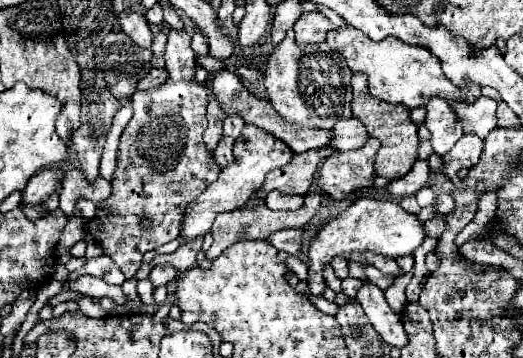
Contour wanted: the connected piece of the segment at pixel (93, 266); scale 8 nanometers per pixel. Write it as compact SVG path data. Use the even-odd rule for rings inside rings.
M99 256L99 258L93 258L89 260L83 268L75 270L69 274L67 282L75 282L79 276L83 274L91 274L91 276L97 276L97 278L103 278L105 282L109 284L123 284L123 272L119 270L119 266L109 258L109 256Z

